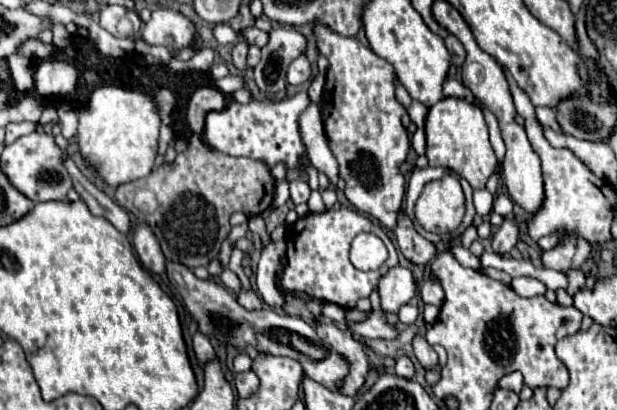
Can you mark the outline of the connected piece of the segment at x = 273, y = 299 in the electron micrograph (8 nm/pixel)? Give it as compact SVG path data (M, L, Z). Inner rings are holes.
M270 240L270 244L262 250L256 270L256 286L262 300L270 306L282 306L284 292L278 286L278 266L286 252L284 240Z

